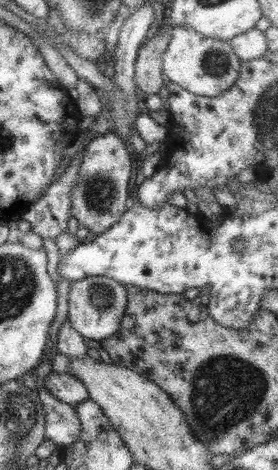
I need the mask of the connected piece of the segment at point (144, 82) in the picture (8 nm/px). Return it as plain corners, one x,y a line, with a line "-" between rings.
166,23
166,27
160,33
156,33
150,41
146,41
138,52
134,81
146,96
158,95
162,87
166,86
161,60
171,40
170,27

